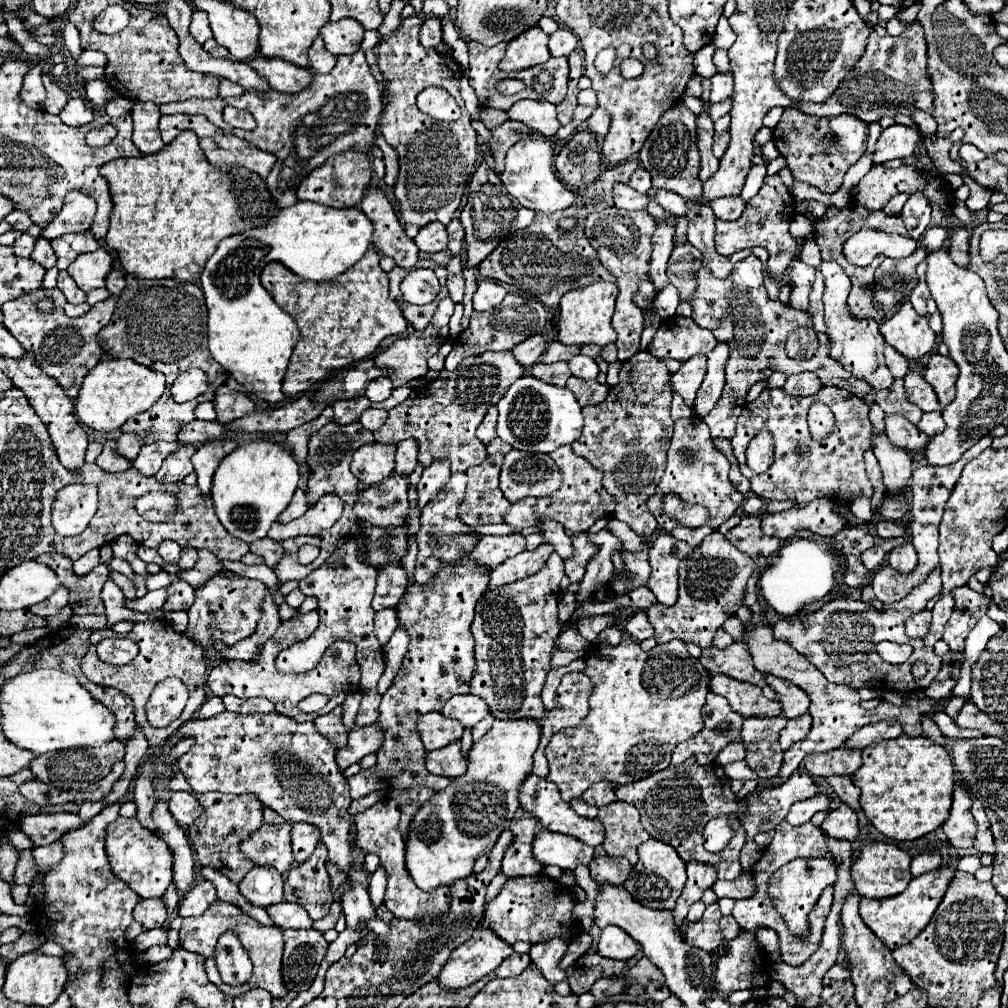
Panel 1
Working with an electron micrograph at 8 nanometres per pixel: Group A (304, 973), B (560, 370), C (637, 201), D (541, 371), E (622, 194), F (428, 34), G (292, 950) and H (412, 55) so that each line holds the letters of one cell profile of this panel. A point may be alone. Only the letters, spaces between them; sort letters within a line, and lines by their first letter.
A G
B D
C E
F
H

